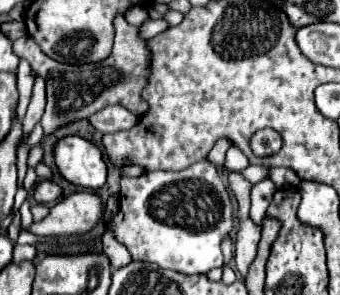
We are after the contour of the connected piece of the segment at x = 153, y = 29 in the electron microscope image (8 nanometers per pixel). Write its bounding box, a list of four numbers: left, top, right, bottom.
[139,19,167,39]

